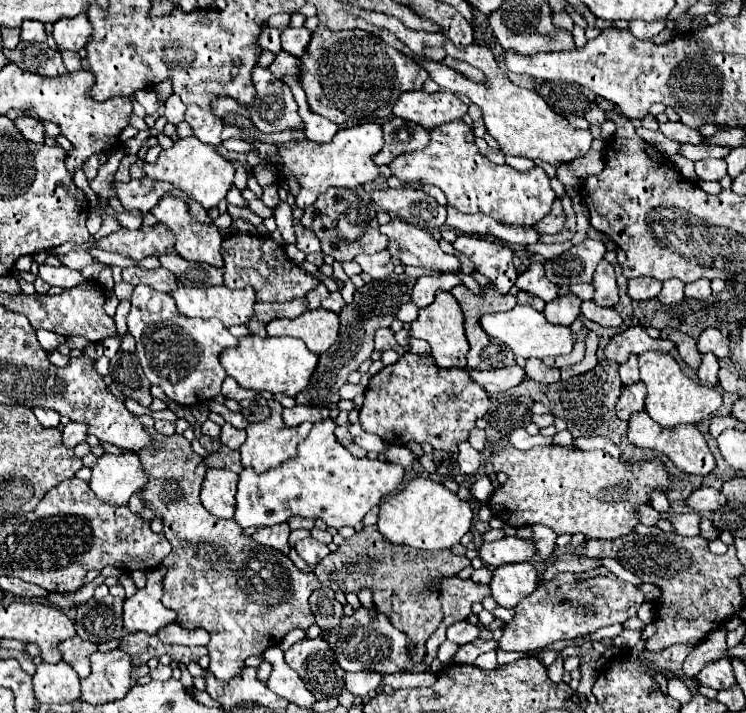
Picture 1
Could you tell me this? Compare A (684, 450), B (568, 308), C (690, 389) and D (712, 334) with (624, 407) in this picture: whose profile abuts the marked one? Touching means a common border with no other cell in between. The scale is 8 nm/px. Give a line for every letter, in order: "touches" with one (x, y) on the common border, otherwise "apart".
A: touches (634, 412)
B: apart
C: touches (646, 392)
D: apart

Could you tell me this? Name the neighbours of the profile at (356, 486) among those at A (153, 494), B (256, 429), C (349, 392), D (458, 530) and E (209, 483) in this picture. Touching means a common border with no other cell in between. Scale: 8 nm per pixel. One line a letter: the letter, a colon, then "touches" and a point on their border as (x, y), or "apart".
A: touches (238, 523)
B: touches (285, 461)
C: apart
D: touches (391, 494)
E: touches (235, 496)

